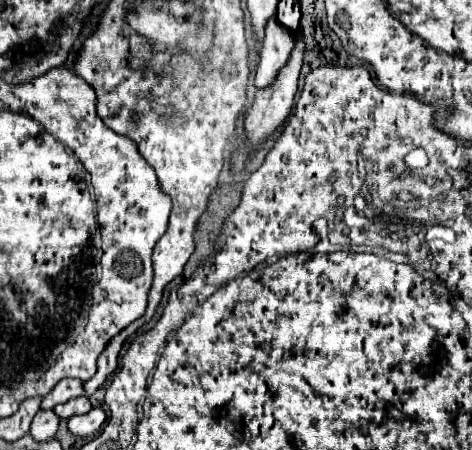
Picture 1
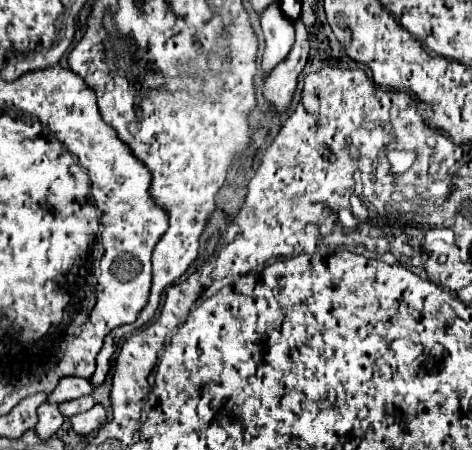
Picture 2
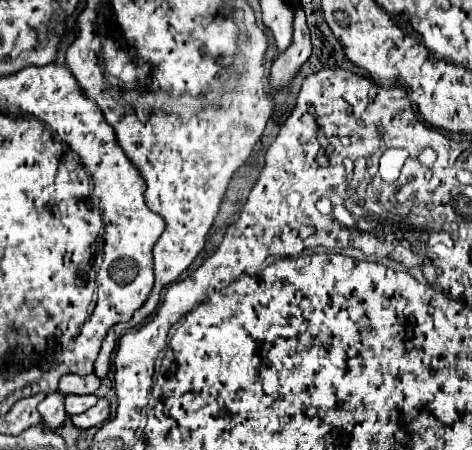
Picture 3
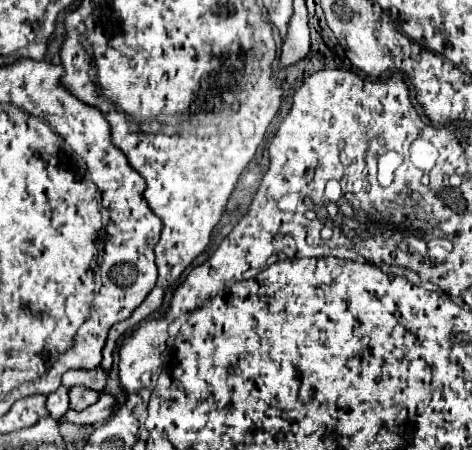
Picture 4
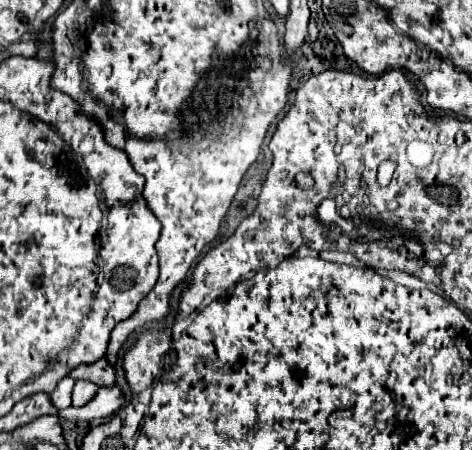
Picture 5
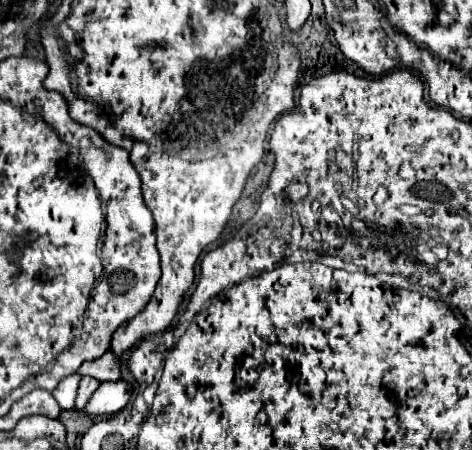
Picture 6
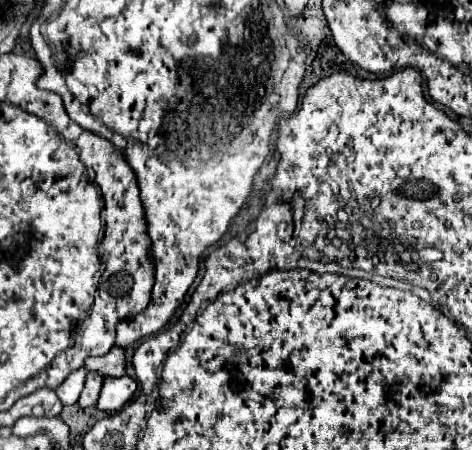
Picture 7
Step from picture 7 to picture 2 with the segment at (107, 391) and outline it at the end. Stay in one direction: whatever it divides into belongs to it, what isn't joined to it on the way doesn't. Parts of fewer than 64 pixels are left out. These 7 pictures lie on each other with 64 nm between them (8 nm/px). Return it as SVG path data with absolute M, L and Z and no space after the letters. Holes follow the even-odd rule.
M96 404L92 410L72 416L70 422L78 434L90 434L92 430L96 430L106 422L106 408L102 404Z

